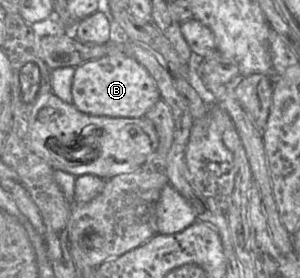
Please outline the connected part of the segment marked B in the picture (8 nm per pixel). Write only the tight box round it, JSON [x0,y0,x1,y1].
[71,52,160,118]

